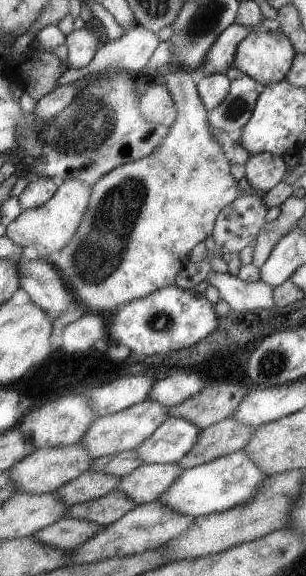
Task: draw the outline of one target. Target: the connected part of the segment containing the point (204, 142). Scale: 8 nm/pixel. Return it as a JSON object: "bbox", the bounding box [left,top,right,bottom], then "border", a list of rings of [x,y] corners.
{"bbox":[47,64,266,317],"border":[[[171,64],[168,67],[160,67],[158,71],[161,72],[163,78],[165,78],[164,85],[169,89],[176,108],[176,118],[169,127],[168,136],[163,141],[163,144],[160,144],[159,148],[156,148],[148,157],[143,157],[142,159],[128,162],[123,166],[118,166],[116,169],[113,169],[111,173],[104,174],[99,181],[91,186],[92,194],[90,205],[84,214],[82,224],[76,236],[69,241],[67,246],[64,246],[63,249],[58,250],[47,258],[48,263],[61,274],[68,284],[71,292],[74,294],[77,306],[81,306],[88,312],[95,311],[101,313],[105,317],[135,299],[149,296],[149,294],[153,294],[165,287],[175,285],[175,277],[185,268],[185,266],[190,264],[189,258],[196,246],[203,243],[209,236],[212,236],[212,230],[214,229],[217,215],[221,210],[228,204],[231,204],[231,202],[243,193],[257,193],[262,196],[262,199],[266,194],[262,191],[257,191],[254,187],[245,192],[239,190],[238,182],[231,176],[230,166],[233,161],[227,158],[223,148],[217,144],[217,141],[213,139],[211,132],[209,132],[209,110],[204,106],[204,101],[200,98],[199,91],[196,89],[197,77],[194,77],[191,72],[186,71],[177,64]]]}

